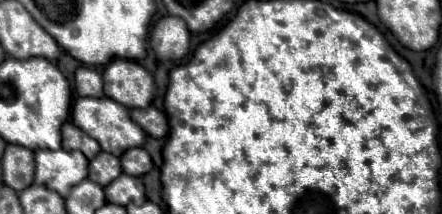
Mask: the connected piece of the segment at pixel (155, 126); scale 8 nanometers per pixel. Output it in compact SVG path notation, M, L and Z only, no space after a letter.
M149 106L149 108L135 108L131 110L131 118L153 138L165 138L167 132L169 132L169 126L167 126L167 116L157 110L155 106Z

